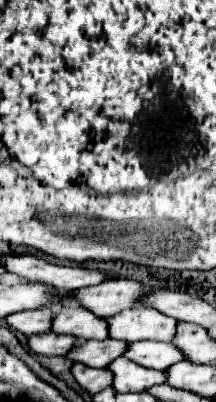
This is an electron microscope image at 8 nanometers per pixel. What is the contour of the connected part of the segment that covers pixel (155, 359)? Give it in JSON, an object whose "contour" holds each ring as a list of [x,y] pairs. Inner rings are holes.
{"contour":[[[151,340],[131,344],[131,348],[127,348],[125,356],[129,360],[135,360],[137,364],[143,364],[145,368],[155,368],[155,370],[167,370],[169,366],[187,358],[171,342],[151,342]]]}

